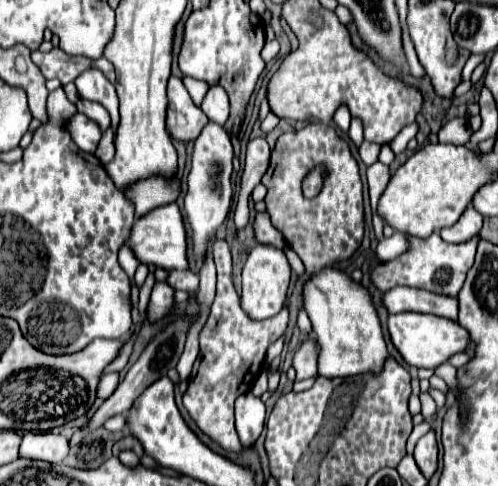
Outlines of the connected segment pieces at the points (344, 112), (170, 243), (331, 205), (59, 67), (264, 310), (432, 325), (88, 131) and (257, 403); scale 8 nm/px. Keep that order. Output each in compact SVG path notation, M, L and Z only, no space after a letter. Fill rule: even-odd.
M339 106L333 116L333 121L342 132L347 132L350 126L351 114L347 106Z
M171 202L167 206L161 206L161 208L155 208L149 214L137 218L127 244L133 248L135 256L143 264L155 264L155 266L165 268L165 270L175 270L175 268L189 270L187 230L185 230L185 224L183 224L181 210L175 202Z
M309 124L297 132L281 134L261 182L267 188L265 204L271 222L299 254L307 274L315 274L329 264L347 260L359 248L365 228L363 184L349 144L335 132L335 128L329 124ZM315 166L325 168L325 180L321 192L313 200L307 200L301 184Z
M51 48L45 54L35 50L31 54L31 58L39 66L39 70L43 72L45 78L57 78L57 80L61 80L63 86L73 82L81 72L91 70L91 68L101 70L111 82L115 82L115 70L113 70L111 62L105 58L93 60L87 56L71 56L71 54L63 52L61 48Z
M257 244L249 252L247 262L243 266L243 292L241 292L243 310L255 320L265 320L265 318L275 316L285 304L289 278L291 278L291 266L287 262L285 252L269 244Z
M417 312L391 314L389 332L403 360L409 366L417 366L417 368L437 368L445 364L453 354L465 352L467 346L471 344L471 336L467 334L467 330L463 330L463 326L459 326L459 322L433 314L417 314Z
M73 114L69 120L67 120L67 130L73 138L73 142L85 150L85 152L94 154L95 148L97 148L102 134L99 126L96 122L91 122L87 116L83 114Z
M251 392L241 394L235 400L235 426L243 446L253 444L265 424L265 404Z

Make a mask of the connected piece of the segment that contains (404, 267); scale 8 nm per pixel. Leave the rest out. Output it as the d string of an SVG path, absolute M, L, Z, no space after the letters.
M435 232L423 240L421 238L409 238L409 234L405 234L405 238L409 240L409 250L397 258L389 260L389 262L379 262L371 274L373 284L381 292L391 290L391 286L409 286L409 288L429 290L435 294L457 296L457 292L461 290L461 286L465 282L467 270L473 266L475 248L477 248L479 238L471 238L463 244L447 244L441 240L439 232Z

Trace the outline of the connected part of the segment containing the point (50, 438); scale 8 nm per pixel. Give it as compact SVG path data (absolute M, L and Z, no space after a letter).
M25 432L19 448L21 458L43 460L49 464L59 464L69 454L67 438L55 436L51 432Z

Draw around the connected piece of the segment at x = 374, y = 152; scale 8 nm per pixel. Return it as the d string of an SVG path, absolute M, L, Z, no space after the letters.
M363 142L361 146L359 146L359 154L361 154L361 160L367 164L367 166L371 166L371 164L375 164L377 162L377 156L379 156L379 144L373 144L373 142Z

